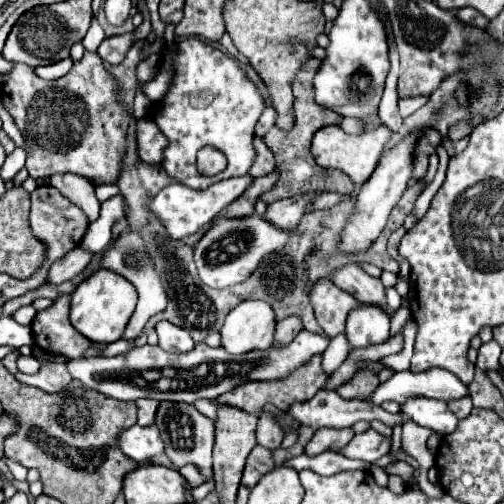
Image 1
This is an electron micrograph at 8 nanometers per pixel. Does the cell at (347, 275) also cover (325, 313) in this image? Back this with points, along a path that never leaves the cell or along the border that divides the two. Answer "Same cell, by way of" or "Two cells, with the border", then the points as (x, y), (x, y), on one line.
Two cells, with the border (330, 278), (338, 288), (354, 296), (359, 305)

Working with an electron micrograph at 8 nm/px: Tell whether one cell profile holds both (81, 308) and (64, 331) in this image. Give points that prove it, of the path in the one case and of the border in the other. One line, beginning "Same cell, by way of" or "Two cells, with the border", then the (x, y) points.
Two cells, with the border (71, 296), (70, 322), (76, 329), (76, 332), (79, 332), (85, 339), (93, 343)

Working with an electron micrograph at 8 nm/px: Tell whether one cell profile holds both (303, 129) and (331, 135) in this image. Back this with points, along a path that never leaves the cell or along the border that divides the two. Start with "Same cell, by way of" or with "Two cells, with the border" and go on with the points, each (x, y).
Two cells, with the border (336, 125), (324, 126), (313, 135), (311, 141), (312, 156), (318, 166), (325, 169), (342, 171), (346, 176), (350, 177), (350, 180), (357, 187)

